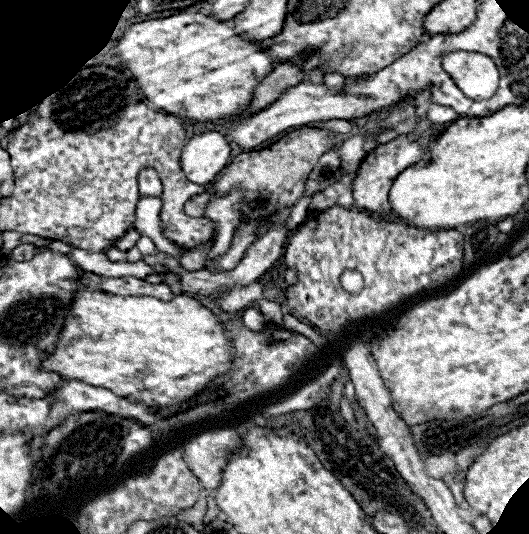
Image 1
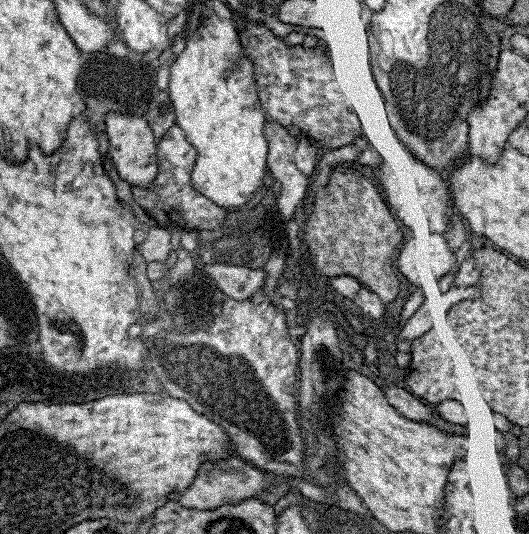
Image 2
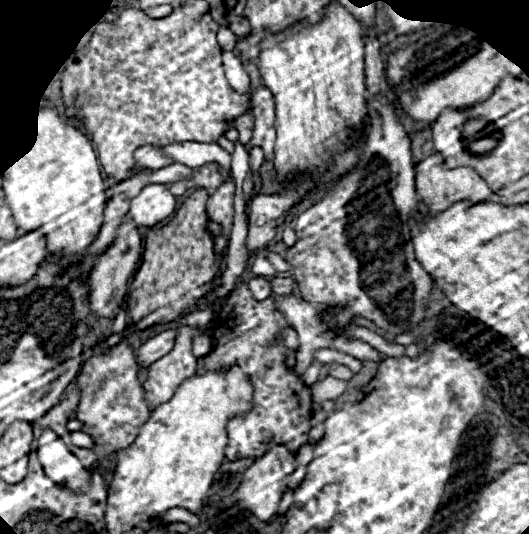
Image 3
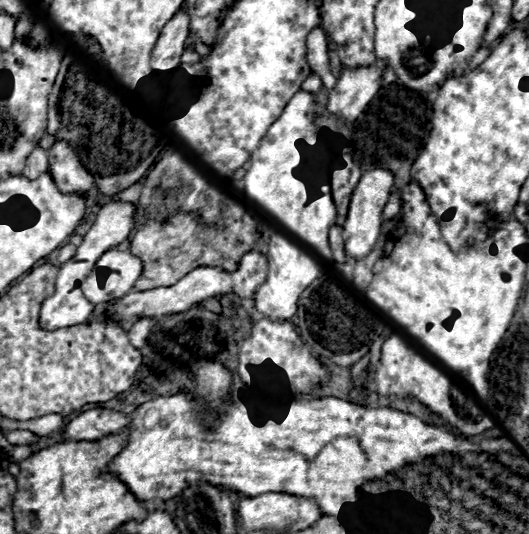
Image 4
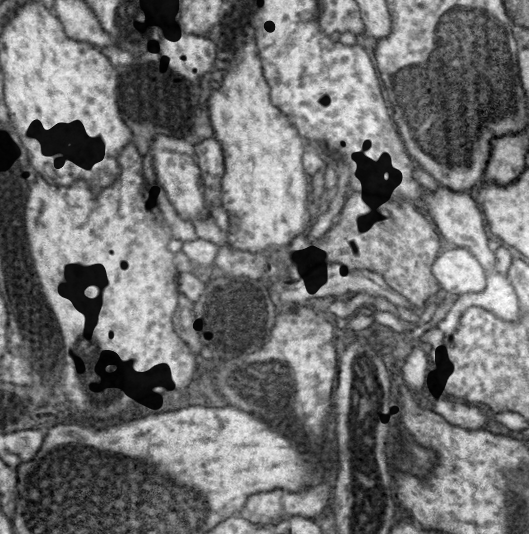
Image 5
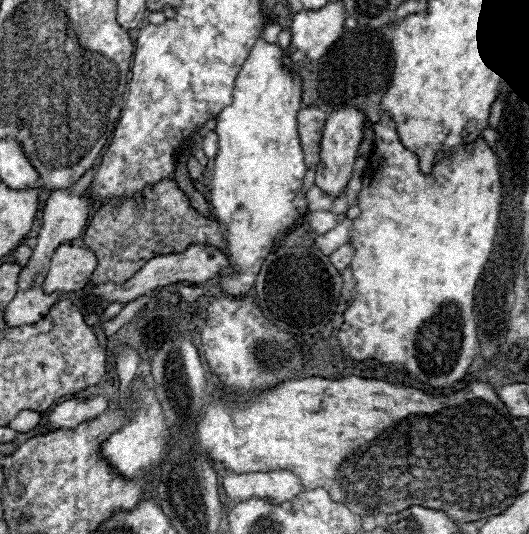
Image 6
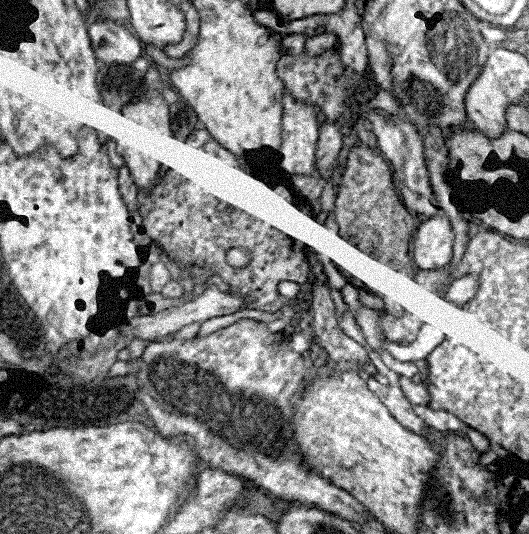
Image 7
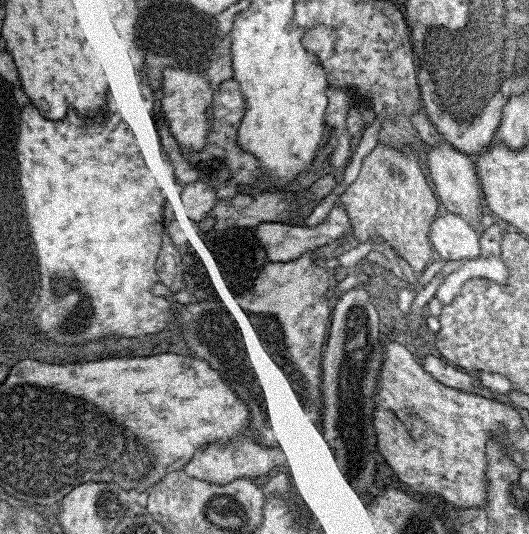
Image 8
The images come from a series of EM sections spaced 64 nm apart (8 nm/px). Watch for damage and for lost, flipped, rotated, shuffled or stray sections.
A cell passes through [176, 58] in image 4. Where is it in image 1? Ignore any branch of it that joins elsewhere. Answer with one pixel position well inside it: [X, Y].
[453, 14]

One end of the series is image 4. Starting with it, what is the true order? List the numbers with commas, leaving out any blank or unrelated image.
4, 6, 5, 8, 2, 3, 7, 1

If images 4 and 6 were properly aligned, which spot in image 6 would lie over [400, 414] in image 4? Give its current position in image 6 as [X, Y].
[366, 384]

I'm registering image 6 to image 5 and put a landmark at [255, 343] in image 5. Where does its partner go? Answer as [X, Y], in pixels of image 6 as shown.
[281, 317]

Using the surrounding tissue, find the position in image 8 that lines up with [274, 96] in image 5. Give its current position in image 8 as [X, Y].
[305, 41]

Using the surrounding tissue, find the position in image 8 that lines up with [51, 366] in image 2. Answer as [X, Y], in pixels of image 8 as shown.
[50, 326]

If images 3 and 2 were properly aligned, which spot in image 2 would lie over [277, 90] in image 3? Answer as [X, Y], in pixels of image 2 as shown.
[404, 424]

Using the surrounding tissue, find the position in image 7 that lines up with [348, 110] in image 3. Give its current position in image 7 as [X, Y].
[352, 473]

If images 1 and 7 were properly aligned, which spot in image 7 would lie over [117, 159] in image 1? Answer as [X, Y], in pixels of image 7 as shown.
[497, 301]

